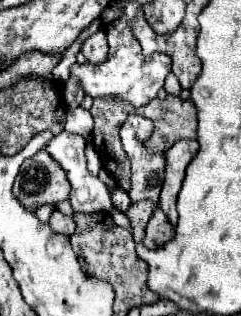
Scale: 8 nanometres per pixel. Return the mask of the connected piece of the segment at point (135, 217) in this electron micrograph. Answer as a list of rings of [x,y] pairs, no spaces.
[[[144,200],[144,202],[138,202],[138,204],[132,204],[124,214],[128,216],[130,220],[130,226],[132,226],[132,234],[134,234],[134,242],[140,244],[142,238],[144,238],[144,228],[150,220],[150,212],[154,210],[154,202],[150,200]]]

